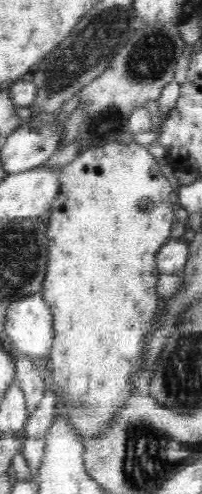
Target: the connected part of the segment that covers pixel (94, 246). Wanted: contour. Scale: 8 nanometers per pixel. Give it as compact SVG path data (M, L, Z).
M122 141L110 142L105 146L99 146L90 150L83 151L66 166L62 166L57 171L57 196L49 208L49 221L44 225L42 248L47 252L47 264L45 278L41 286L44 302L49 306L51 312L52 340L48 354L53 363L53 372L58 382L58 392L64 396L72 396L74 400L82 400L84 409L77 411L71 405L58 404L65 407L71 413L72 420L75 420L76 428L80 429L83 438L91 432L97 432L105 420L109 420L110 413L113 412L121 400L125 400L133 391L129 387L129 372L133 372L133 366L138 360L138 353L141 352L141 338L150 325L153 324L162 302L156 296L155 284L160 274L155 262L155 256L159 248L170 238L171 223L175 220L173 207L171 205L171 192L173 188L165 177L165 170L161 170L158 162L149 154L143 144L137 142L124 143Z

